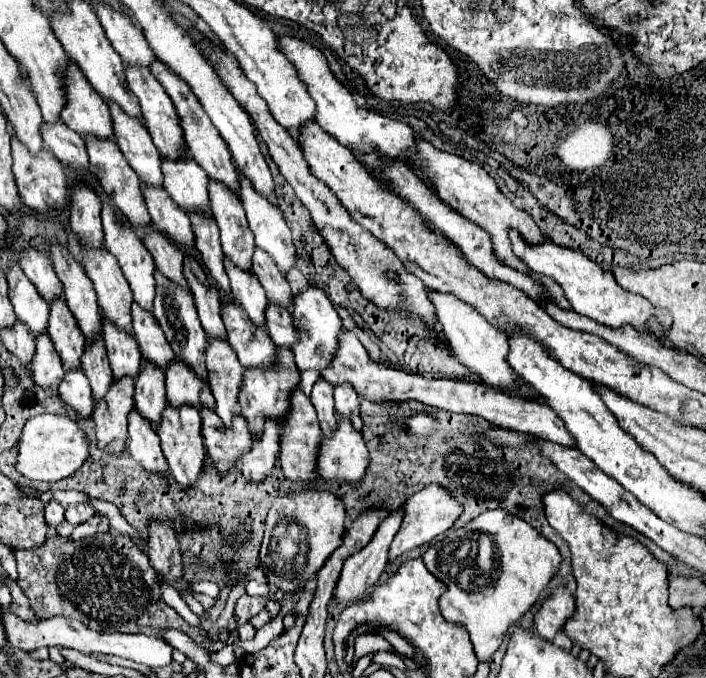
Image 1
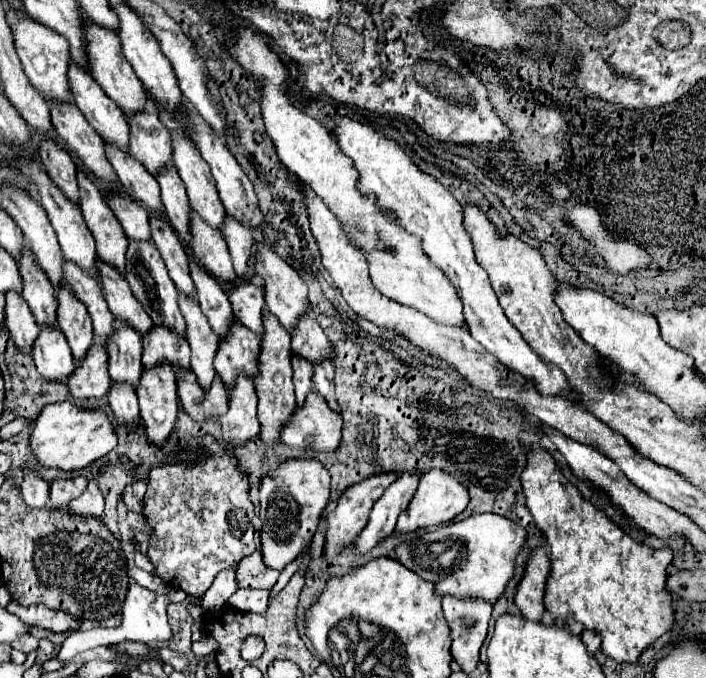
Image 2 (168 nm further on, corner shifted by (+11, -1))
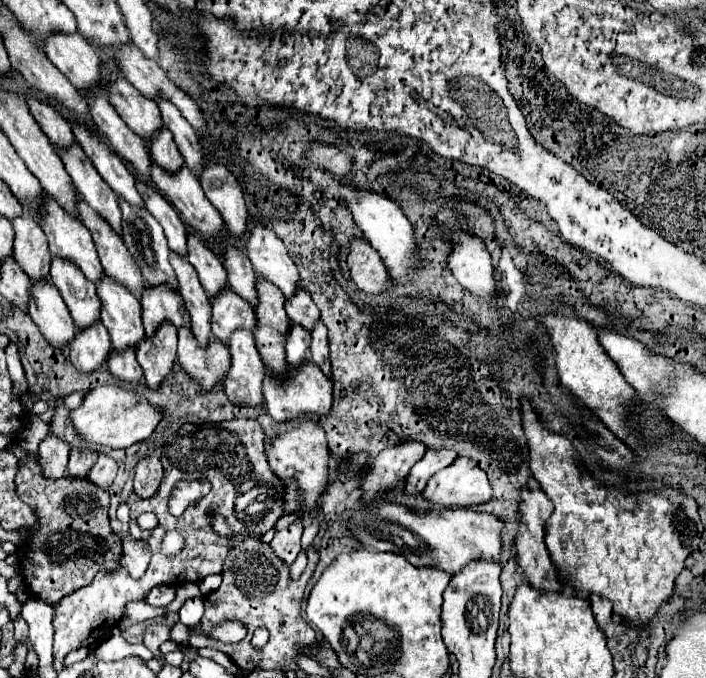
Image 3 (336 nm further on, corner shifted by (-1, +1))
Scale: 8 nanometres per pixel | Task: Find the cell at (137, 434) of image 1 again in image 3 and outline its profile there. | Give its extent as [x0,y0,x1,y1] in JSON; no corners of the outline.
[106,349,142,381]

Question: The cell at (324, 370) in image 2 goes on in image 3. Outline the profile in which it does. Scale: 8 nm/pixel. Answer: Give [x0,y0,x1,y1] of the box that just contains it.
[310,321,332,375]

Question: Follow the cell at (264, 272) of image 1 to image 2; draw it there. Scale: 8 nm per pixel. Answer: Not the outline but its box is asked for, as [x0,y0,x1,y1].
[222,217,254,277]

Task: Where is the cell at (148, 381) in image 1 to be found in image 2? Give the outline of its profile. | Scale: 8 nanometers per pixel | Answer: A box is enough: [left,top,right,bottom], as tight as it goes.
[108,319,142,389]

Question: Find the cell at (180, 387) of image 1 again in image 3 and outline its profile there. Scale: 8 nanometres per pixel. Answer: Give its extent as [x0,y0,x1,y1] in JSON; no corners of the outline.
[142,287,190,335]

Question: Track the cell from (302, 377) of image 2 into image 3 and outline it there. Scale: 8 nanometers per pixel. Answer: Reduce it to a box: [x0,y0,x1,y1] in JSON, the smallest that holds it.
[286,321,310,367]

